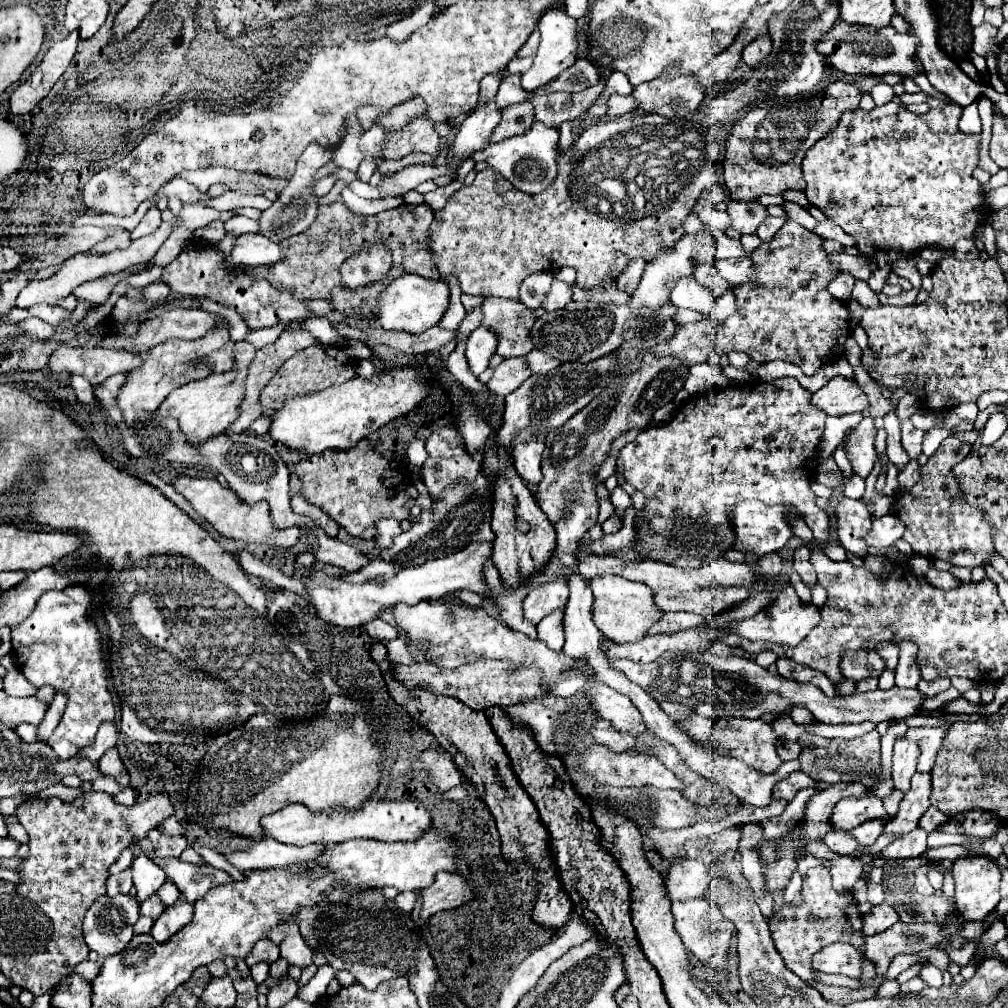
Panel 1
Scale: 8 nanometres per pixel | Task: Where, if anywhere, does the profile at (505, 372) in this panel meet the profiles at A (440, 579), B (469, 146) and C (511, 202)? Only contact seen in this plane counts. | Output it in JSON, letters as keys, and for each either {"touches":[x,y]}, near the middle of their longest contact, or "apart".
{"A":"apart","B":"apart","C":"apart"}

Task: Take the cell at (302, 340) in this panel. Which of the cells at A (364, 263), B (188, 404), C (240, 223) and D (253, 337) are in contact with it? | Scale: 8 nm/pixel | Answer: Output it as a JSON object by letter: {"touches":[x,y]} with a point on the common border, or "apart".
{"A":"apart","B":{"touches":[244,393]},"C":"apart","D":{"touches":[271,343]}}

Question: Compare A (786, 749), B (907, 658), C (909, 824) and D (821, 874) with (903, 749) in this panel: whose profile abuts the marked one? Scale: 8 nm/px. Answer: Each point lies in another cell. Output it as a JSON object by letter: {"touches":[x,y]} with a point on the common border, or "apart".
{"A":"apart","B":"apart","C":{"touches":[910,782]},"D":"apart"}

